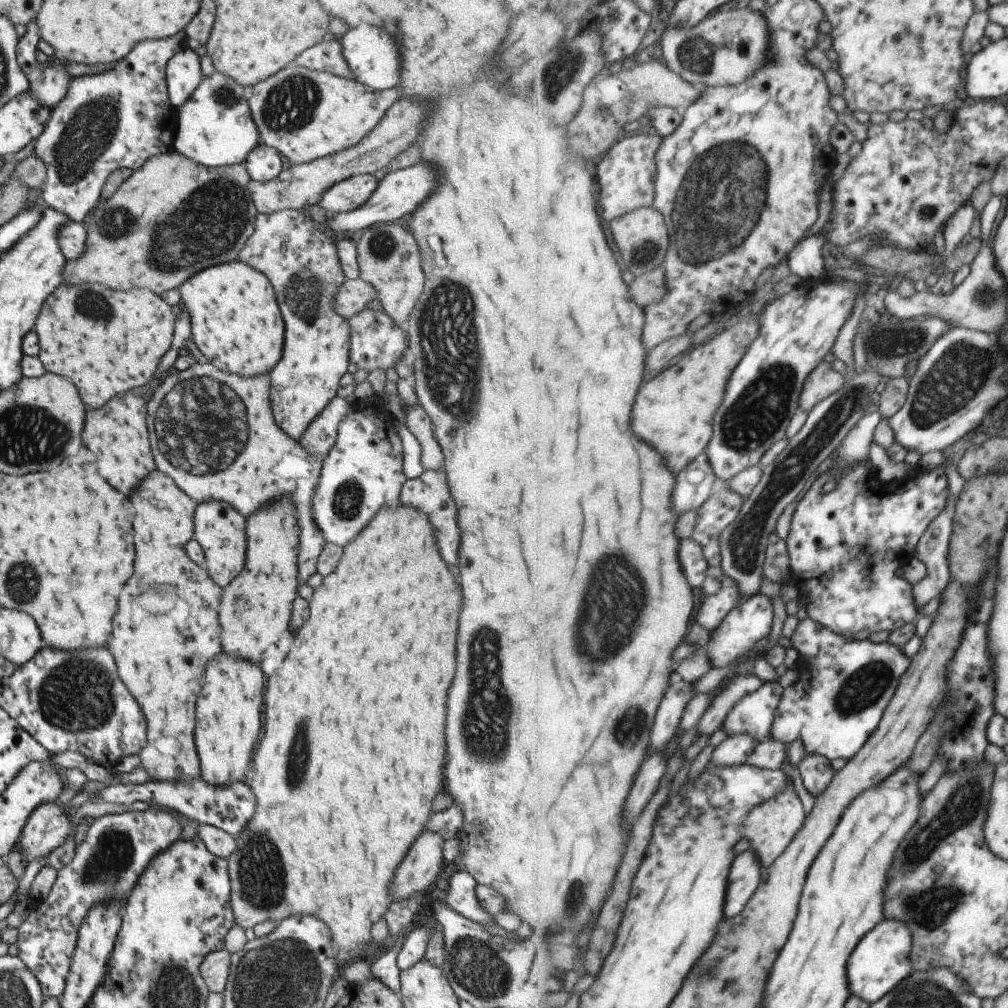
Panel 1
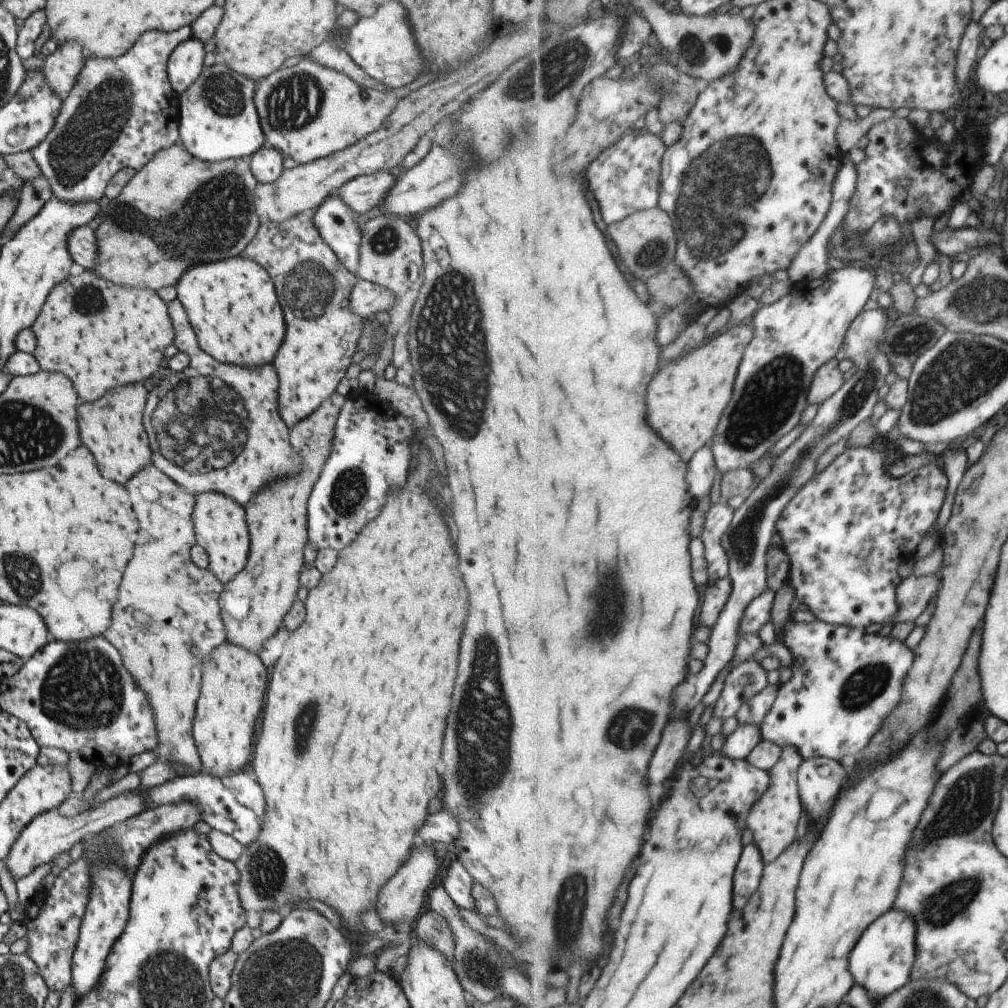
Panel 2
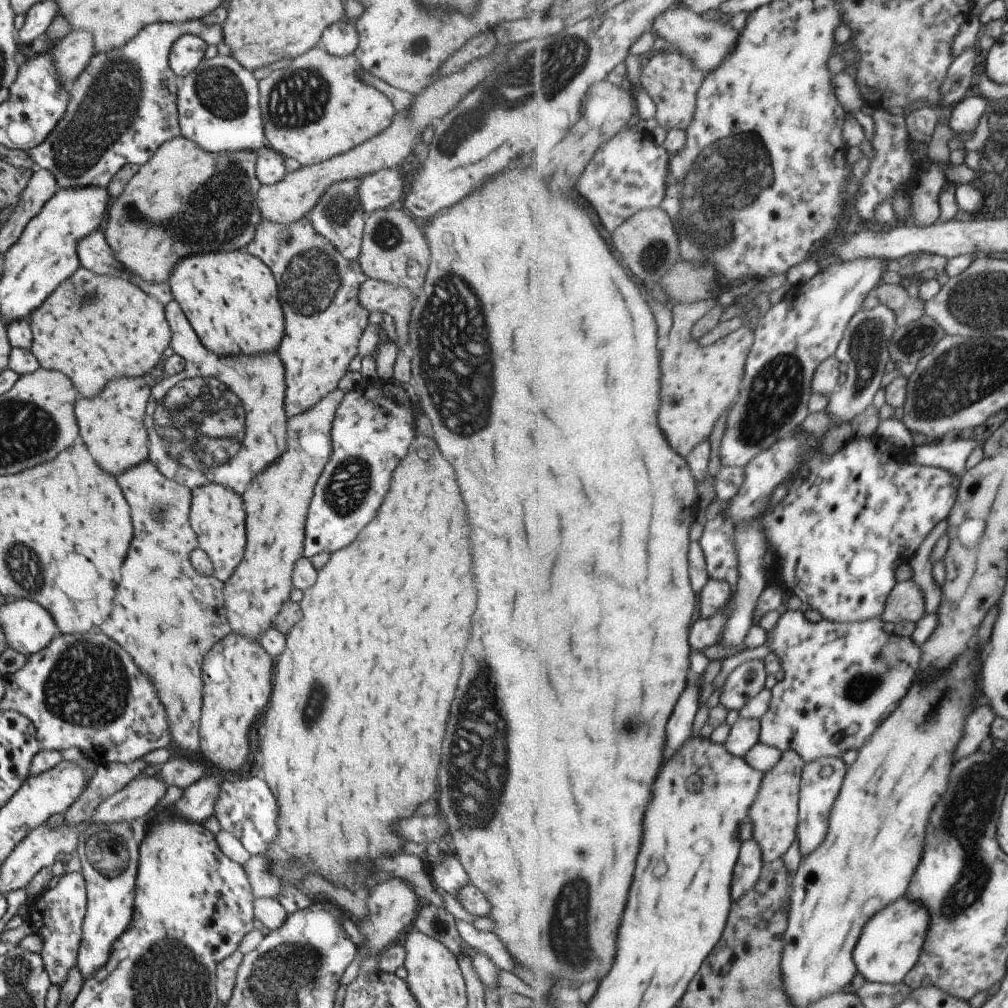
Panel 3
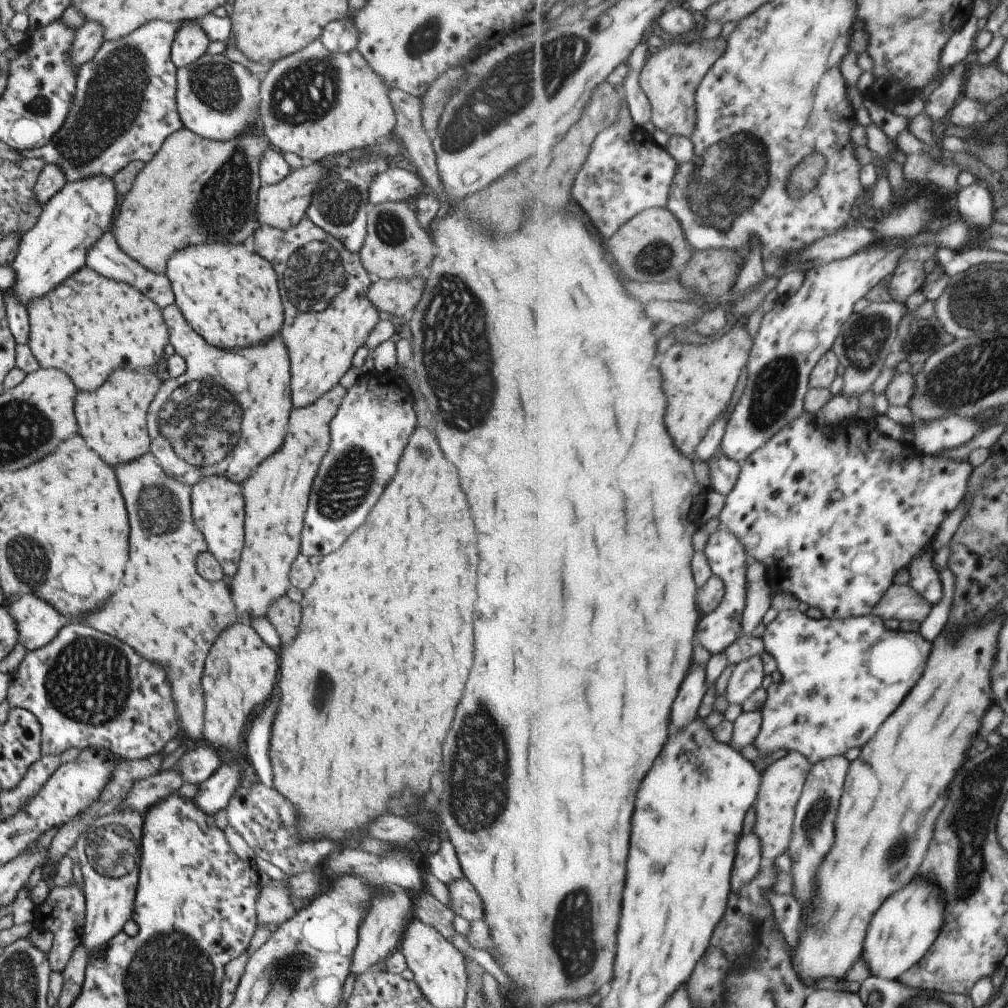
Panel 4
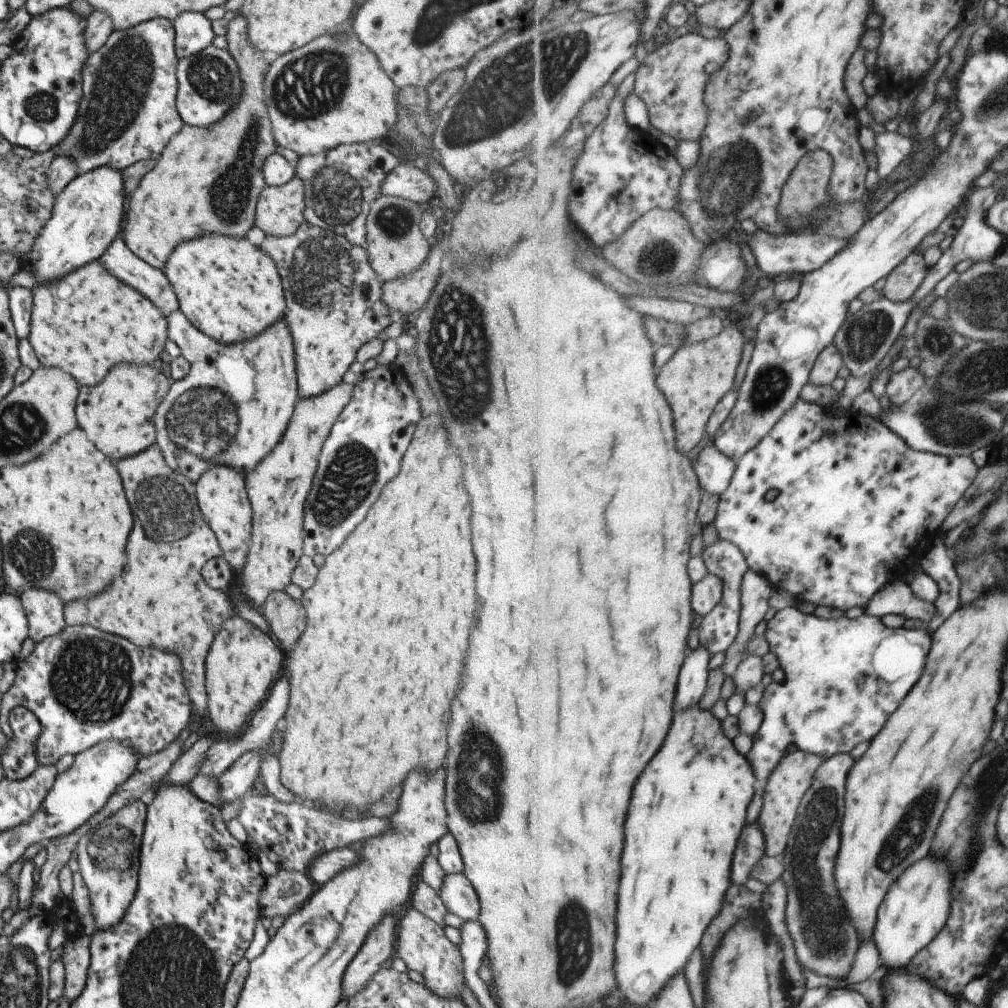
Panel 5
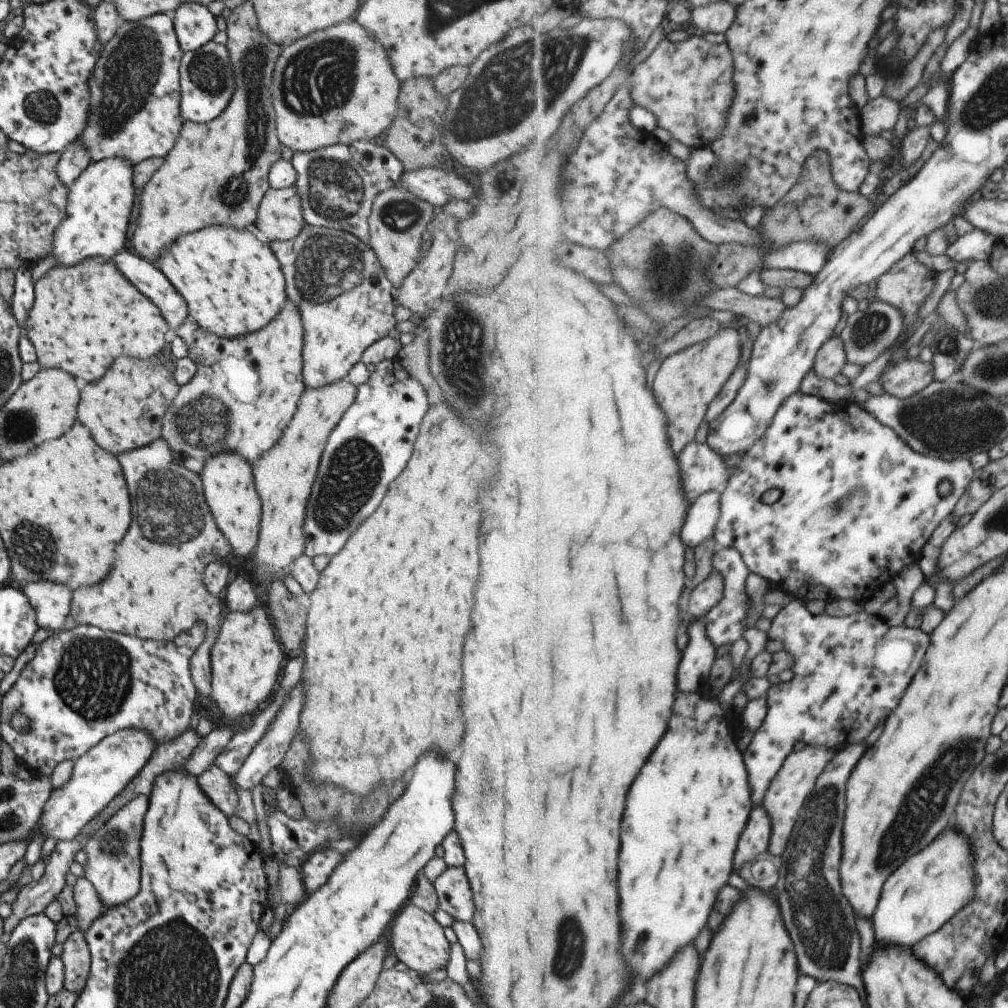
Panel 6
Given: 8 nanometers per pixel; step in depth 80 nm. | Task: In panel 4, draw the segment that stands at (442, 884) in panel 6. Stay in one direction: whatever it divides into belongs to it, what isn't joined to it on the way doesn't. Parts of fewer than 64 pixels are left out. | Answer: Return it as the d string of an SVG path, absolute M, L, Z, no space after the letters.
M465 877L451 881L446 889L448 890L448 907L454 914L467 921L482 918L481 900L477 896L477 891Z

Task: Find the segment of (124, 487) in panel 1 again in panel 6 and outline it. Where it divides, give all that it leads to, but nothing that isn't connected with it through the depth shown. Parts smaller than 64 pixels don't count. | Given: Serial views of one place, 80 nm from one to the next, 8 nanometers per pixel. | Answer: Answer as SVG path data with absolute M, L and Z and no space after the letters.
M121 356L109 370L79 391L77 420L89 430L91 438L103 450L119 454L148 445L160 436L162 418L177 394L179 385L172 372L163 367L157 356L144 359Z

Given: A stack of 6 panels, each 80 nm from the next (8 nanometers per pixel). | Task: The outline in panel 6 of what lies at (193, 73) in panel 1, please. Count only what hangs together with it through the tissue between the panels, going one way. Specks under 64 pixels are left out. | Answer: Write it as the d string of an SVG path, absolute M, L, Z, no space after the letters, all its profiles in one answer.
M199 3L181 4L171 17L176 41L183 53L198 49L218 31L216 17Z

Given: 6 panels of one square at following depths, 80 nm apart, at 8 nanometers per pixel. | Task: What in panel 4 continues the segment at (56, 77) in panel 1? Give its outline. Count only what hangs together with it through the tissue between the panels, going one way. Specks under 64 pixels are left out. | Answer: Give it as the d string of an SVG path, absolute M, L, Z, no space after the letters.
M85 21L74 34L68 55L74 70L79 65L87 62L97 52L97 49L104 41L104 34L101 25L95 21Z

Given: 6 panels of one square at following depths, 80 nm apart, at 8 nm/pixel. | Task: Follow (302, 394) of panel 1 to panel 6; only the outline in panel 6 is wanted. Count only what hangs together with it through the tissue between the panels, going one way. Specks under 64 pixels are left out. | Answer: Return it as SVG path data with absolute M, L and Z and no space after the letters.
M304 224L297 236L283 242L268 243L284 276L287 298L301 310L303 320L303 382L305 388L317 388L346 377L363 351L376 340L387 337L395 328L394 298L390 280L368 242L342 230L327 230Z

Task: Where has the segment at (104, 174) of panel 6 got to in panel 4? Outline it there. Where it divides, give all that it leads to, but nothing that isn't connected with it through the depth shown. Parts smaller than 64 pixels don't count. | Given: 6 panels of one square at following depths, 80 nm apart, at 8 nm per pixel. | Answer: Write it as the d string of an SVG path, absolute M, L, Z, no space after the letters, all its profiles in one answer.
M101 175L66 182L53 196L50 196L43 204L37 222L20 238L17 254L9 266L15 273L14 283L9 288L14 292L14 297L26 306L29 300L47 294L77 269L85 266L87 251L100 240L105 231L110 230L118 202L112 178Z

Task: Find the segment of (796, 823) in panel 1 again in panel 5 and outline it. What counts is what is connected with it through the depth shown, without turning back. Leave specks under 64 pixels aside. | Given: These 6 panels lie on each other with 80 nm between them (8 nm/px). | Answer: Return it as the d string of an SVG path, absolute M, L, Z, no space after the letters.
M799 748L790 750L767 779L764 805L758 820L766 836L766 854L770 857L781 858L788 849L789 839L799 820L801 803L824 762L824 758L818 754Z

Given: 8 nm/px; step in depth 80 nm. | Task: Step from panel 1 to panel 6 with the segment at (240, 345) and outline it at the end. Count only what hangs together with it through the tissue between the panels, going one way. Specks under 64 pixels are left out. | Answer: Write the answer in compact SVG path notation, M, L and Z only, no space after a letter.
M211 225L198 231L180 234L158 254L155 266L183 297L189 319L195 321L201 330L218 337L235 338L263 328L285 302L284 276L279 263L268 243L257 240L249 230Z

